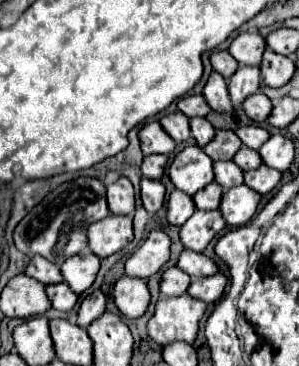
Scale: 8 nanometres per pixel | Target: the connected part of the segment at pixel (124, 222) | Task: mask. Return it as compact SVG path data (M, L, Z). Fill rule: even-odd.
M109 215L87 229L87 239L97 257L109 257L133 241L133 217Z

